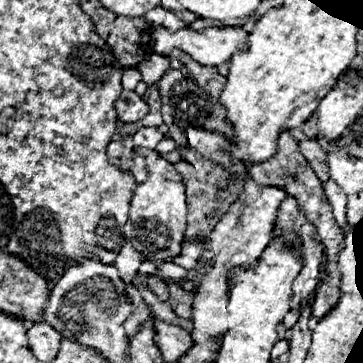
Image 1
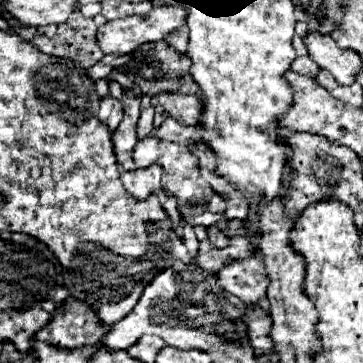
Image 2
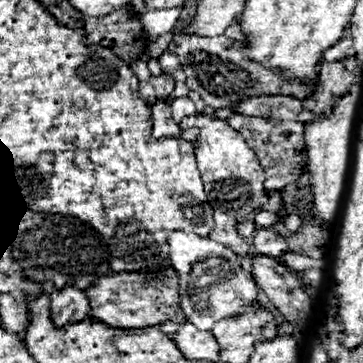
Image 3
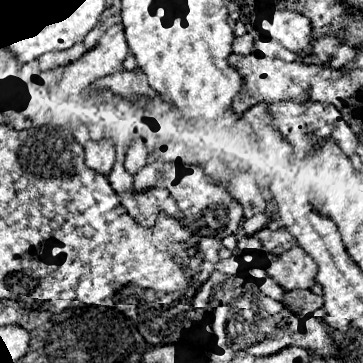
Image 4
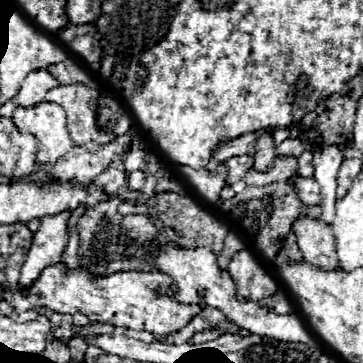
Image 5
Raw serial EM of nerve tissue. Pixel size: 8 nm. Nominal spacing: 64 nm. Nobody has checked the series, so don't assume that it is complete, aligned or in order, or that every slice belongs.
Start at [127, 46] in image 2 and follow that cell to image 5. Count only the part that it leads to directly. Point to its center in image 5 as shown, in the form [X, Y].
[313, 236]

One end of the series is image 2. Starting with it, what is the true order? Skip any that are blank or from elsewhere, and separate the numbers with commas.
2, 4, 1, 3, 5

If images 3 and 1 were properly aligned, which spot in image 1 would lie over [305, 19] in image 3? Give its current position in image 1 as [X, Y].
[287, 85]

